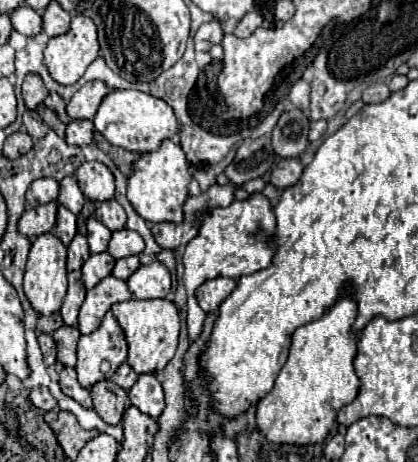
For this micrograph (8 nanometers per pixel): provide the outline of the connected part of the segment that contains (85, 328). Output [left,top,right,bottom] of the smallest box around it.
[77,275,133,335]

